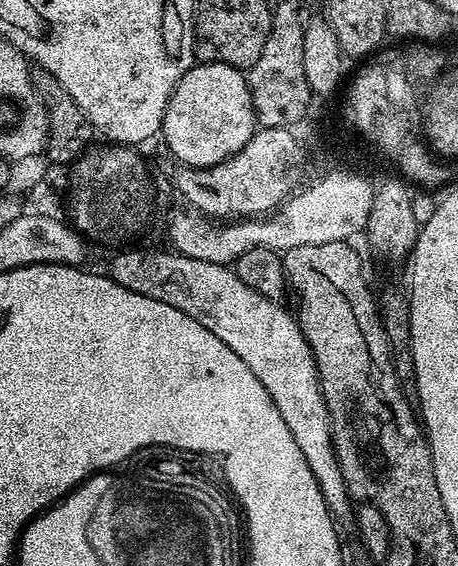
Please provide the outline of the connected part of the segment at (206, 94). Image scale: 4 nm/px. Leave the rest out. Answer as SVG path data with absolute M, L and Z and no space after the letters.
M199 63L189 68L173 89L169 105L165 109L161 139L185 167L212 167L232 159L257 130L255 106L251 103L251 90L247 88L247 76L238 67L224 63Z

